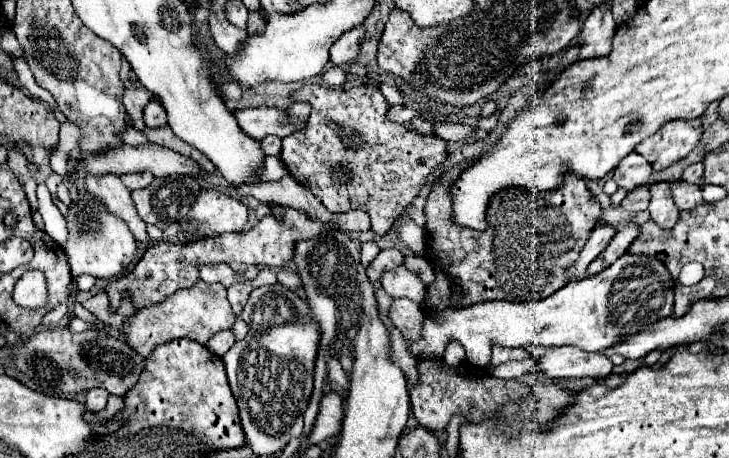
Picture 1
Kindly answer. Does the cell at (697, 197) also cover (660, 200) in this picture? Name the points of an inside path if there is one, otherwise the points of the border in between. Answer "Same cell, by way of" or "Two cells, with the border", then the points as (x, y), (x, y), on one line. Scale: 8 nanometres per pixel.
Two cells, with the border (666, 182), (666, 185), (670, 188), (670, 195), (672, 195), (673, 202), (675, 203), (675, 206), (678, 208), (678, 211), (680, 212)

